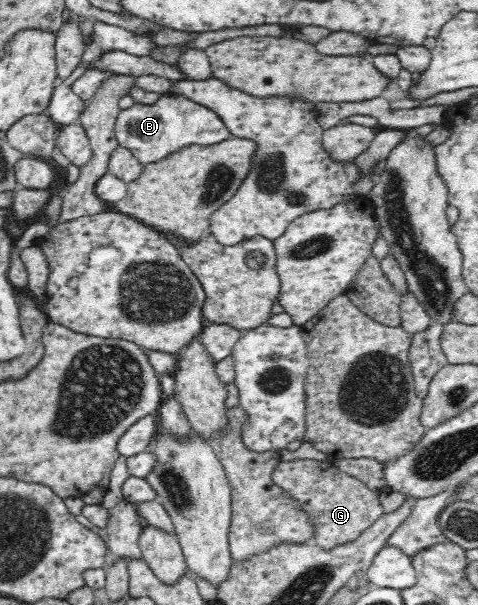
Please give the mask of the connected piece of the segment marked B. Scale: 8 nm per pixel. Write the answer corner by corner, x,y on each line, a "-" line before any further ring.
163,94
154,104
135,104
120,110
114,132
121,147
126,147
143,166
159,161
187,145
213,145
230,138
227,126
209,108
181,95

